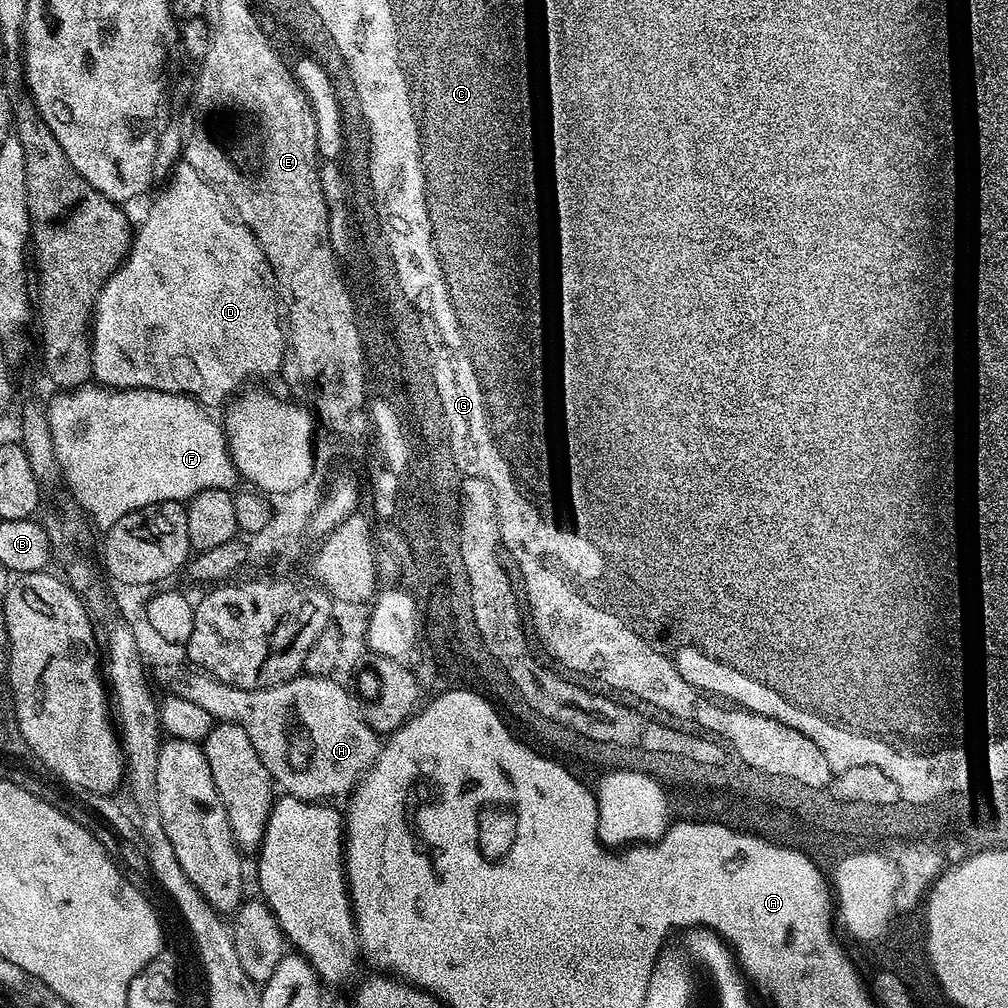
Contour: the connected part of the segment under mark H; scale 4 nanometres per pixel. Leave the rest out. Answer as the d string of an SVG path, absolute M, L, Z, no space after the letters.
M161 643L160 657L156 660L156 676L169 689L171 695L186 699L195 706L206 710L213 721L225 724L237 724L246 730L250 742L254 742L254 750L258 750L258 758L272 775L272 783L277 789L299 800L328 802L331 796L347 797L360 782L361 776L376 762L382 747L381 737L362 718L360 705L356 697L347 687L334 681L334 678L309 676L301 674L293 680L275 684L269 688L235 688L202 668L189 666L186 663L186 652L179 644Z

